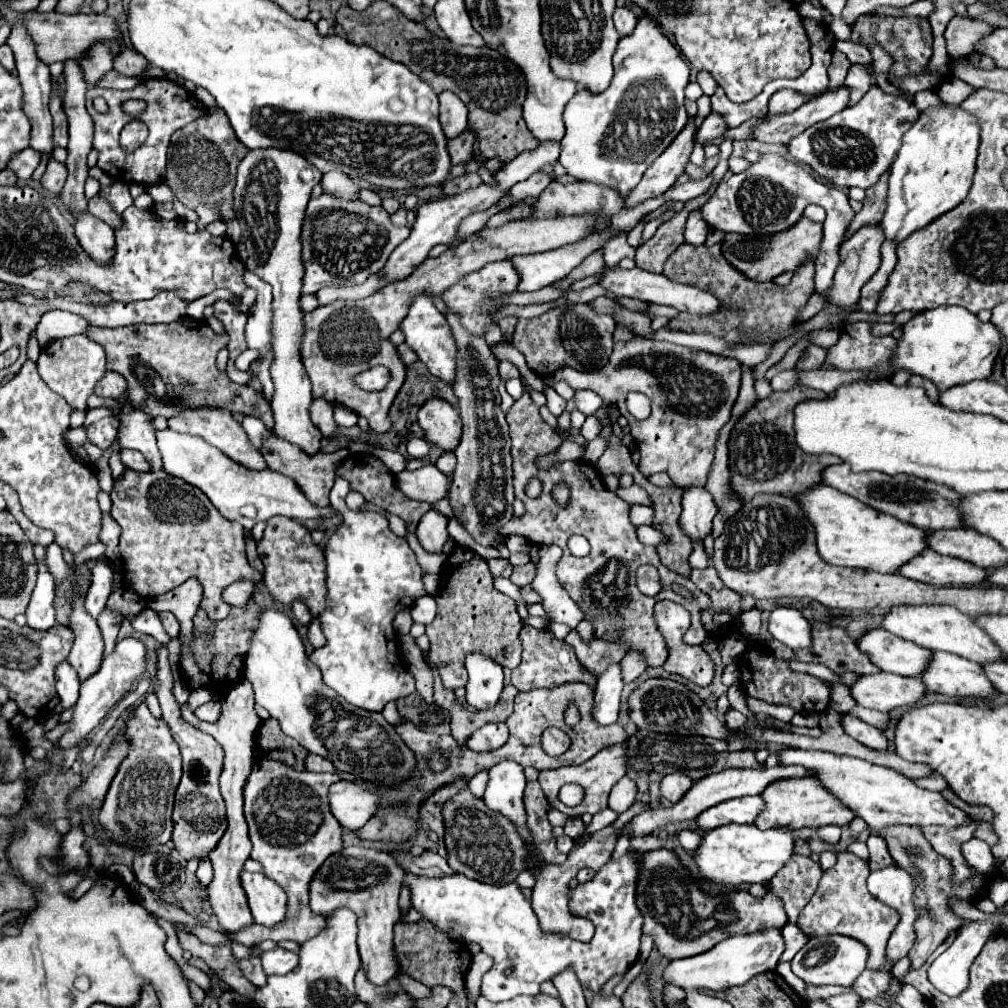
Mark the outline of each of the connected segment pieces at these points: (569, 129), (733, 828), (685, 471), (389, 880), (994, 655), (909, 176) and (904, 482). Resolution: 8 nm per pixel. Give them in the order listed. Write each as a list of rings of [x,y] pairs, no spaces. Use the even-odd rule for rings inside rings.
[[[648,13],[638,17],[636,29],[618,41],[610,87],[602,93],[582,89],[564,109],[566,135],[560,141],[562,153],[558,161],[566,173],[578,181],[614,189],[626,199],[652,161],[674,141],[682,125],[686,125],[684,87],[688,85],[688,77],[690,67],[662,33],[660,23]],[[648,83],[656,83],[656,89]],[[632,93],[634,101],[626,101],[626,95],[630,97]],[[664,95],[668,95],[668,101],[662,101]]]
[[[720,825],[702,837],[696,851],[696,863],[704,879],[740,887],[744,883],[768,883],[794,855],[794,829],[772,827],[758,829],[756,825]]]
[[[628,341],[614,345],[606,369],[598,373],[578,373],[574,369],[558,369],[552,377],[544,379],[546,385],[566,381],[574,391],[590,389],[598,393],[608,406],[618,405],[620,413],[630,423],[630,435],[642,459],[638,469],[644,477],[664,471],[680,487],[706,485],[716,441],[720,429],[730,421],[732,405],[738,397],[742,377],[742,363],[736,359],[712,355],[706,351],[674,345],[668,341]],[[630,391],[644,393],[652,401],[648,419],[638,421],[626,409],[626,395]]]
[[[344,847],[340,853],[330,855],[310,881],[310,909],[316,915],[330,917],[336,909],[348,907],[358,915],[358,953],[366,977],[382,985],[398,971],[392,949],[392,929],[400,919],[398,895],[402,887],[404,871],[394,865],[394,859],[376,849]]]
[[[894,605],[886,615],[882,615],[882,629],[902,639],[908,639],[924,649],[954,653],[976,663],[1004,659],[998,647],[990,643],[990,637],[986,637],[986,633],[978,629],[978,625],[974,625],[974,619],[958,613],[958,609],[950,605]]]
[[[942,103],[920,111],[918,121],[904,135],[898,157],[890,167],[888,207],[882,217],[884,235],[900,243],[914,229],[922,229],[934,221],[934,217],[940,217],[962,203],[972,185],[978,145],[978,119],[960,105]]]
[[[846,463],[830,465],[822,471],[822,481],[842,493],[848,493],[862,503],[880,509],[904,523],[916,525],[924,531],[928,529],[954,529],[958,525],[958,493],[946,489],[944,485],[934,485],[932,481],[922,481],[918,477],[890,477],[886,473],[870,471],[870,473],[852,473]]]

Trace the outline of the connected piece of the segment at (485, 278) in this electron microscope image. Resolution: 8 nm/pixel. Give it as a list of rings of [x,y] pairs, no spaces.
[[[498,261],[498,263],[488,263],[486,267],[466,275],[464,279],[460,279],[456,285],[448,287],[444,293],[442,293],[442,299],[444,303],[452,309],[452,311],[458,311],[458,315],[462,317],[462,325],[474,333],[474,335],[482,335],[484,333],[484,327],[488,323],[492,323],[492,313],[496,309],[500,309],[500,305],[494,305],[492,301],[486,301],[488,295],[494,295],[494,293],[512,293],[516,291],[516,285],[518,285],[518,275],[516,271],[512,269],[510,263],[504,263],[504,261]]]

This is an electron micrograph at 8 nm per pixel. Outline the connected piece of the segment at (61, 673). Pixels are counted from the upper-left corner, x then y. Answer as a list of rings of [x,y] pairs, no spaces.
[[[68,661],[58,663],[56,667],[56,689],[60,697],[60,705],[64,709],[72,707],[78,701],[78,689],[80,689],[80,679],[74,673],[72,665]]]

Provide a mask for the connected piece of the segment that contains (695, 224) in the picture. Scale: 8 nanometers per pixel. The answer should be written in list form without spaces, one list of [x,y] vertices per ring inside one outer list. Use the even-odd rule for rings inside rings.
[[[700,209],[690,211],[690,215],[688,215],[686,223],[684,223],[684,239],[688,243],[692,243],[692,245],[702,245],[704,239],[706,239],[706,233],[708,233],[708,225],[702,219]]]

